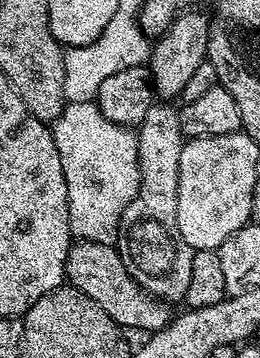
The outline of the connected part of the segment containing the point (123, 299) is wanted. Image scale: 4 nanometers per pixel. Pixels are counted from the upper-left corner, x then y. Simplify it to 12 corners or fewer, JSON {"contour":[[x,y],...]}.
{"contour":[[74,242],[65,278],[122,329],[152,333],[170,304],[127,273],[116,246]]}

